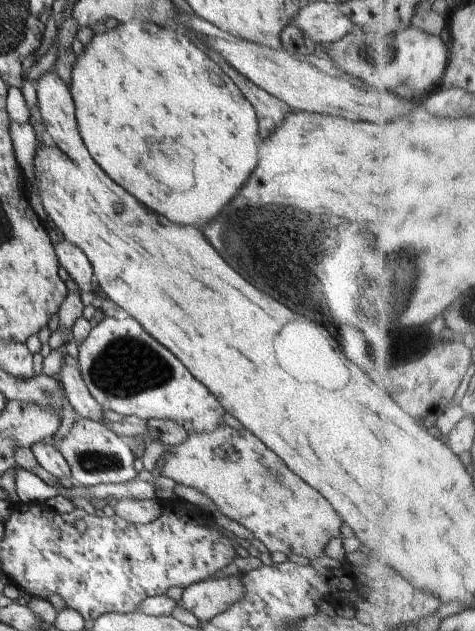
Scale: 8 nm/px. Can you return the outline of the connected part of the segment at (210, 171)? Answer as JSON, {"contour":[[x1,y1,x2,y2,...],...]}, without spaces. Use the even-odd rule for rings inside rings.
{"contour":[[134,18,132,21,120,23,114,30,94,34,92,42,84,46,82,55,76,60,69,90,75,105,77,126,82,140,90,156,104,173,116,184,120,184,124,190,128,190,144,206,166,216,168,220,182,226,204,228,206,224,210,224,212,218,216,218,216,214,224,208,224,204,228,204,228,200,232,200,242,190,242,184,246,184,248,176,256,168,259,156,258,142,260,142,259,119,253,105,242,95,230,76,227,76,224,70,192,40,179,35,178,38,180,40,174,40,174,36,166,28,153,24,147,18]]}

